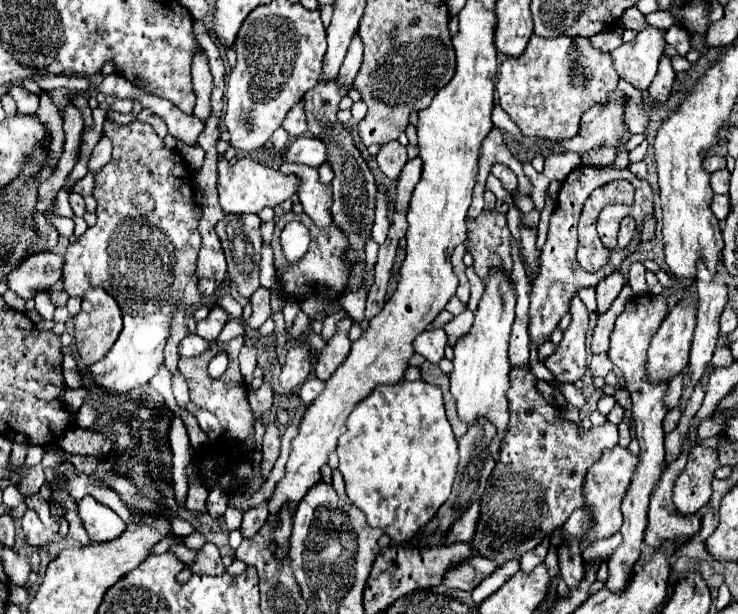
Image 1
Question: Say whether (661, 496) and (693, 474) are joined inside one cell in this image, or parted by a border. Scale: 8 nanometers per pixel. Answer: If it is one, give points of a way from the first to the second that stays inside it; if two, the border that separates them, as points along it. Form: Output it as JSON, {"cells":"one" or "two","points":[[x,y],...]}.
{"cells":"two","points":[[689,452],[690,455],[688,455],[686,468],[680,473],[680,476],[674,483],[673,502],[676,509],[682,515],[692,515]]}

